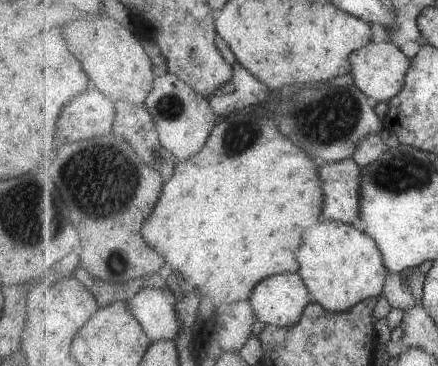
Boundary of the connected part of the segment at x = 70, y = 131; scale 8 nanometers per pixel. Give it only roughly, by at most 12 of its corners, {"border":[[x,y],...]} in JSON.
{"border":[[89,90],[65,106],[59,134],[87,140],[112,132],[116,103]]}

